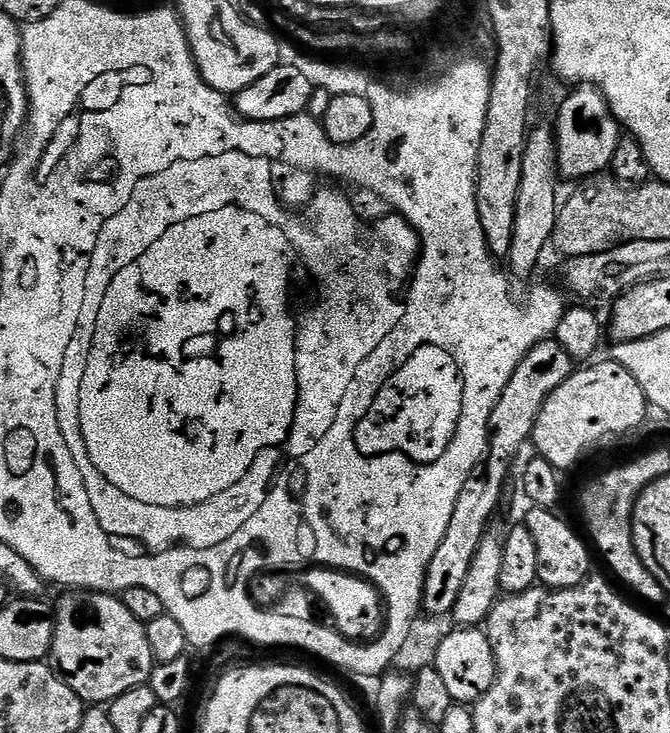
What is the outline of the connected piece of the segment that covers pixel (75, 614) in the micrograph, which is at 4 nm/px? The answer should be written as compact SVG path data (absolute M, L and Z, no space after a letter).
M87 590L68 594L54 612L56 629L50 653L55 671L88 706L107 706L118 694L148 684L154 661L144 624L126 610L119 595Z

